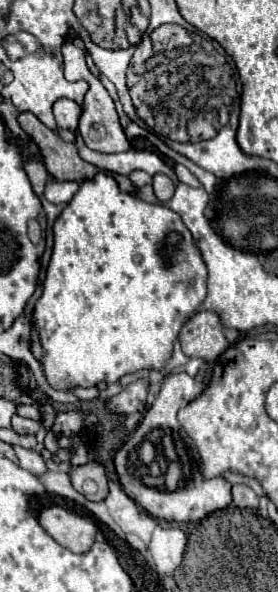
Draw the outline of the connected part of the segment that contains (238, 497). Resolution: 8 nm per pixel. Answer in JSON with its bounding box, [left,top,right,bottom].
[231,485,259,509]

